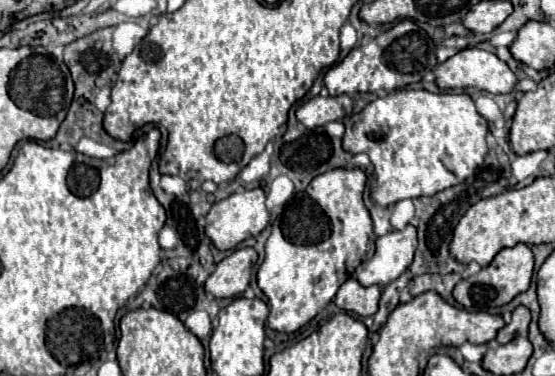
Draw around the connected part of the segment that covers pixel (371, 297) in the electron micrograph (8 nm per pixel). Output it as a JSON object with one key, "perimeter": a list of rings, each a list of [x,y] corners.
{"perimeter":[[[349,279],[341,285],[341,289],[335,295],[335,305],[347,313],[357,313],[361,317],[369,317],[377,313],[381,297],[381,287],[371,285],[363,287],[357,279]]]}

